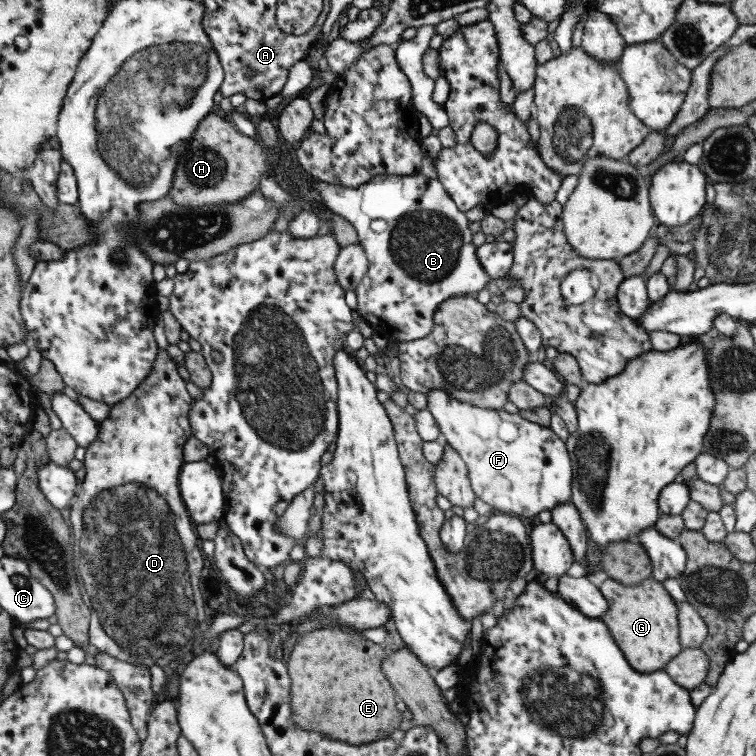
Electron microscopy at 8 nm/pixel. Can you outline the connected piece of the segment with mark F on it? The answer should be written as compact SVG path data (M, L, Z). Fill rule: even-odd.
M431 389L425 394L426 409L430 412L434 421L437 423L438 432L441 435L441 440L447 443L457 454L463 459L465 463L470 487L476 499L485 502L486 505L491 507L494 512L516 516L522 520L528 520L536 516L541 511L551 511L553 507L558 504L570 501L570 488L571 488L571 461L569 453L567 452L564 440L561 440L549 427L538 425L537 423L525 420L519 413L509 413L504 409L486 409L478 406L470 405L466 402L458 401L456 398L450 397L449 394L444 393L441 389Z

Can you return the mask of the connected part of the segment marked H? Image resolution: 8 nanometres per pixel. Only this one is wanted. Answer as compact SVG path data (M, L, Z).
M220 111L204 116L192 132L188 148L175 163L165 196L185 208L237 202L258 188L260 176L270 173L267 150L255 137L241 134Z

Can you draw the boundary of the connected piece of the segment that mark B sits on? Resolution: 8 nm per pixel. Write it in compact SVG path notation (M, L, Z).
M310 174L307 175L307 180L310 180L311 184L315 182L315 190L319 192L319 196L321 197L321 200L323 200L323 208L329 210L329 213L334 219L345 219L355 229L354 236L365 253L368 265L365 274L361 277L358 285L353 290L355 293L355 300L357 301L357 306L355 306L354 310L358 313L360 319L365 320L370 325L373 333L377 332L377 334L383 336L385 340L393 342L422 339L431 332L434 323L432 321L432 316L433 313L436 312L436 308L441 306L441 302L445 302L449 300L449 298L460 296L471 296L476 298L477 292L490 281L488 288L492 293L495 293L492 285L493 279L486 276L485 271L481 268L481 265L477 260L475 254L476 247L471 243L472 233L467 228L469 222L465 219L463 212L456 208L456 204L451 200L451 197L445 192L442 184L436 178L428 178L421 174L411 176L380 175L371 177L366 183L353 188L321 182L320 180L313 178Z

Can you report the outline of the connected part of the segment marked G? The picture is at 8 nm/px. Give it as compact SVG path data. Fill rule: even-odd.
M651 577L629 586L608 578L599 584L598 589L606 602L605 614L599 619L605 622L613 642L617 642L629 666L639 673L662 670L669 659L682 649L675 601L663 589L663 585Z

